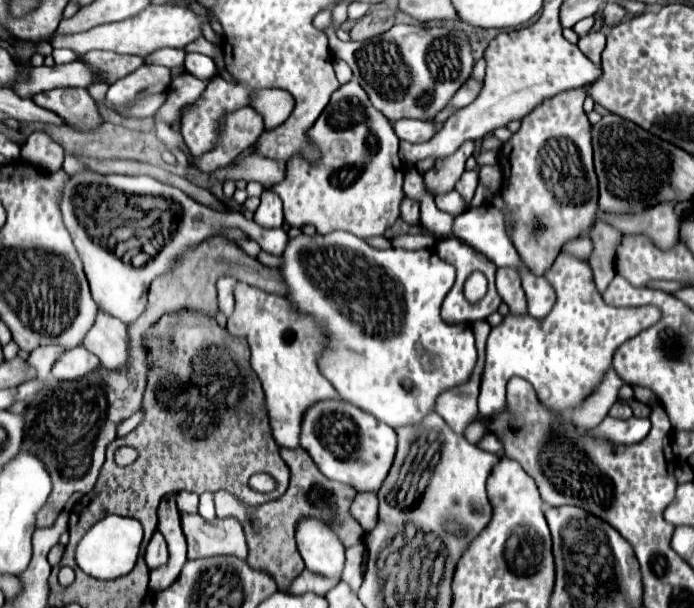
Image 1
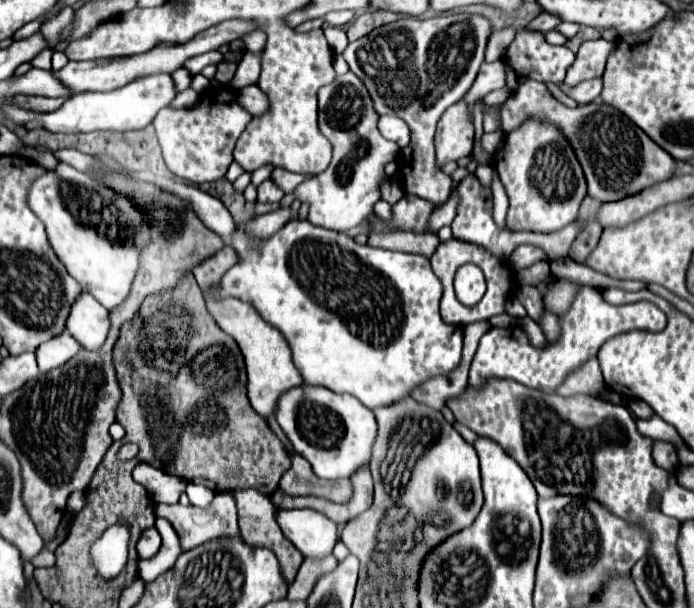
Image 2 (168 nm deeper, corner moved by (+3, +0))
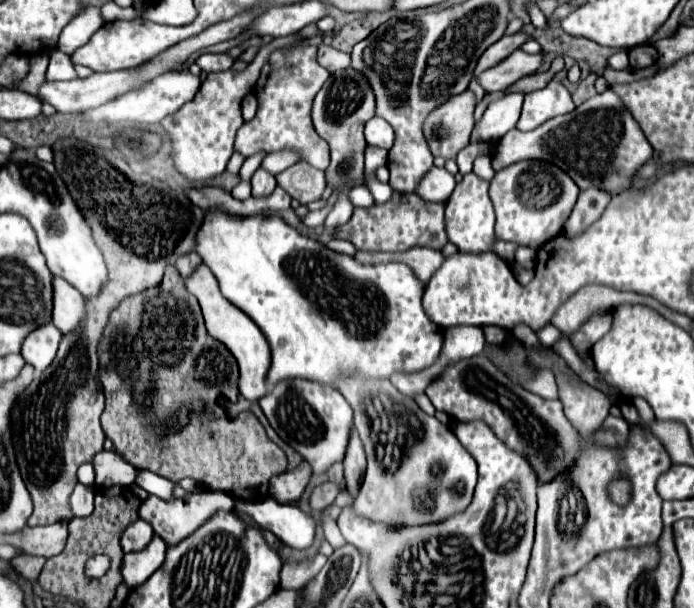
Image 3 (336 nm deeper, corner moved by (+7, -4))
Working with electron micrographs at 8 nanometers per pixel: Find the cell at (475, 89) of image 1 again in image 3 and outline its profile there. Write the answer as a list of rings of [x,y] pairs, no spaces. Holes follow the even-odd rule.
[[[515,50],[503,62],[499,62],[497,66],[493,66],[493,68],[485,70],[481,76],[477,76],[477,80],[481,82],[481,86],[487,92],[505,90],[507,86],[511,86],[519,78],[537,72],[541,68],[541,64],[543,64],[543,56],[545,56],[543,52],[527,54],[523,50]]]

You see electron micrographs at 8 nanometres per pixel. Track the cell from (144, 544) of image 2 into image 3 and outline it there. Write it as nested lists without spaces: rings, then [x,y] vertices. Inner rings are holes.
[[[137,520],[129,524],[121,534],[121,548],[123,552],[137,552],[145,548],[153,538],[153,528],[145,520]]]

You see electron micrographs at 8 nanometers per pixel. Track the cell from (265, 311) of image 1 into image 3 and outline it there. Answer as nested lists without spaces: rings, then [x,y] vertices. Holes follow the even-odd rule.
[[[199,264],[195,268],[195,272],[185,278],[185,286],[201,304],[209,336],[223,342],[229,348],[229,352],[235,356],[235,360],[239,364],[239,372],[241,372],[239,392],[247,400],[259,400],[263,394],[267,394],[265,376],[267,376],[267,370],[271,364],[271,350],[269,350],[269,344],[267,344],[263,332],[259,330],[257,324],[253,324],[253,320],[249,316],[245,316],[237,306],[233,306],[229,300],[223,298],[215,276],[211,274],[211,270],[205,264]]]

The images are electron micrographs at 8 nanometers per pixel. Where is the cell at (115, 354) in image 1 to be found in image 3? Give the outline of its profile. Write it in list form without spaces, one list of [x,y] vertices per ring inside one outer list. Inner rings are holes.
[[[53,278],[53,324],[67,334],[81,324],[85,316],[85,302],[77,288],[73,288],[63,278]]]

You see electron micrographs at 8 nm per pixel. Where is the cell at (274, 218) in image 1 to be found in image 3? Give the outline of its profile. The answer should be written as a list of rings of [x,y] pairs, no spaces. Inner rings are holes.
[[[257,168],[253,178],[251,178],[251,186],[253,186],[253,196],[261,198],[261,196],[269,196],[275,190],[275,176],[269,174],[263,168]]]

